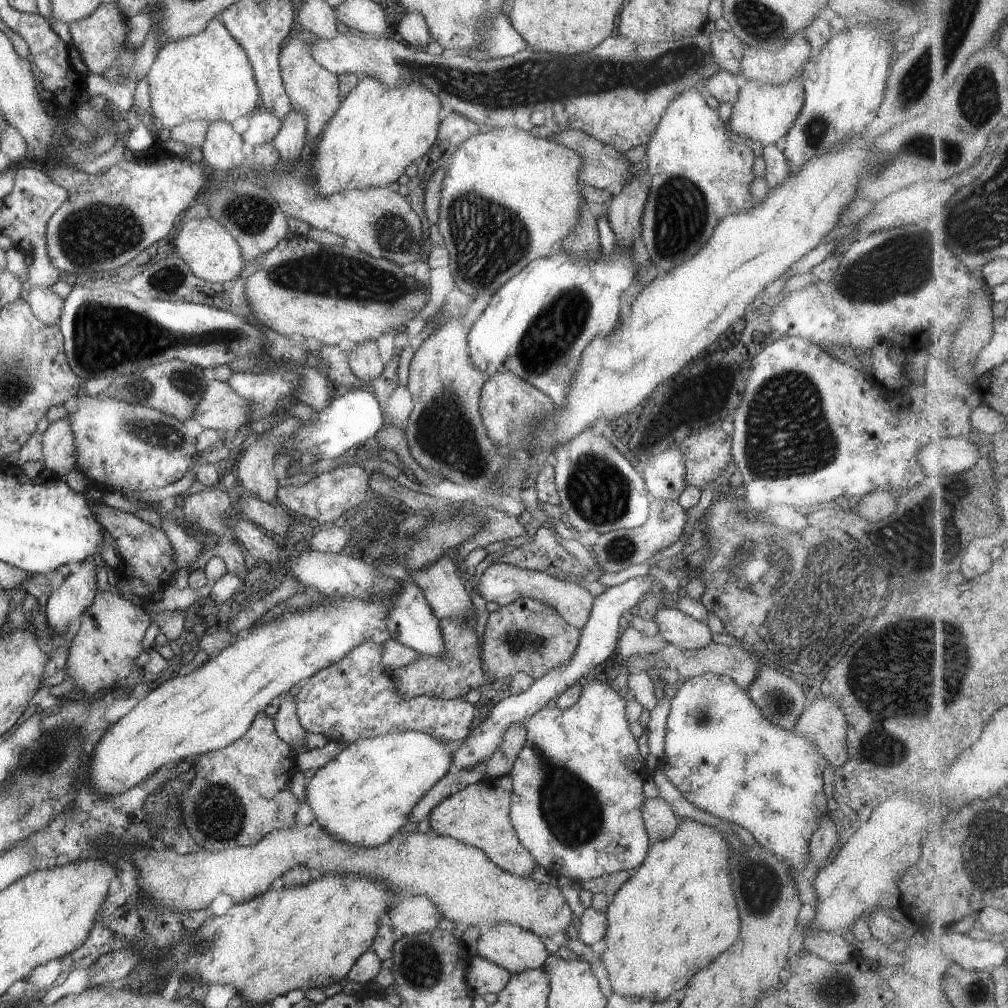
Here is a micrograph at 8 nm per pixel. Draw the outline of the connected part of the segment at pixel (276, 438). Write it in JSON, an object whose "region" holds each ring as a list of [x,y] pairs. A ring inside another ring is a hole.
{"region":[[[286,416],[263,434],[257,435],[255,442],[238,457],[237,476],[241,485],[267,504],[279,505],[273,470],[274,453],[278,444],[299,424],[299,419]]]}

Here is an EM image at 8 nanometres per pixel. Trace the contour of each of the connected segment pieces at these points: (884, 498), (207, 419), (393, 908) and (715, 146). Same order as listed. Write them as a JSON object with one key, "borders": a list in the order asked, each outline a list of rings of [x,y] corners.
{"borders":[[[[873,490],[869,494],[856,499],[852,504],[857,516],[861,516],[865,522],[881,522],[895,510],[896,495],[881,490]]],[[[214,379],[208,382],[189,420],[193,419],[202,429],[217,429],[229,435],[240,426],[248,426],[249,414],[249,402],[237,396],[225,381]]],[[[421,895],[393,902],[385,913],[391,920],[391,930],[395,928],[402,935],[420,935],[432,931],[442,919],[438,908]]],[[[695,86],[683,88],[663,110],[646,143],[645,168],[651,183],[641,212],[639,236],[660,273],[689,260],[725,214],[747,212],[753,204],[749,184],[754,178],[754,155],[748,141],[732,134],[699,93]]]]}

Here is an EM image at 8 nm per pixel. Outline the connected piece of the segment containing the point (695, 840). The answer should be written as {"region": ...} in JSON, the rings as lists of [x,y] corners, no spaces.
{"region":[[[680,820],[671,836],[649,843],[641,864],[615,891],[606,909],[605,949],[600,956],[611,990],[618,995],[662,1001],[674,990],[683,989],[691,974],[705,968],[735,942],[740,918],[727,872],[727,844],[708,825]]]}

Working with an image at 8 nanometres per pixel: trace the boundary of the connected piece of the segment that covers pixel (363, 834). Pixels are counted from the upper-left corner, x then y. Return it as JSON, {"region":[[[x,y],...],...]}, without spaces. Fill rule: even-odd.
{"region":[[[413,731],[393,734],[389,733],[376,737],[369,737],[368,739],[357,740],[347,745],[330,761],[323,764],[322,767],[315,769],[315,773],[307,781],[307,784],[305,784],[305,803],[307,803],[308,807],[312,810],[315,822],[317,822],[317,824],[319,824],[319,826],[327,832],[328,835],[334,836],[340,843],[347,843],[353,847],[376,847],[387,842],[387,839],[390,839],[395,833],[397,833],[397,830],[407,822],[411,809],[415,804],[417,804],[417,802],[419,802],[421,796],[423,796],[431,786],[433,786],[433,783],[436,780],[439,780],[449,771],[448,768],[452,756],[453,753],[449,753],[446,750],[446,741],[432,739],[429,735]]]}

